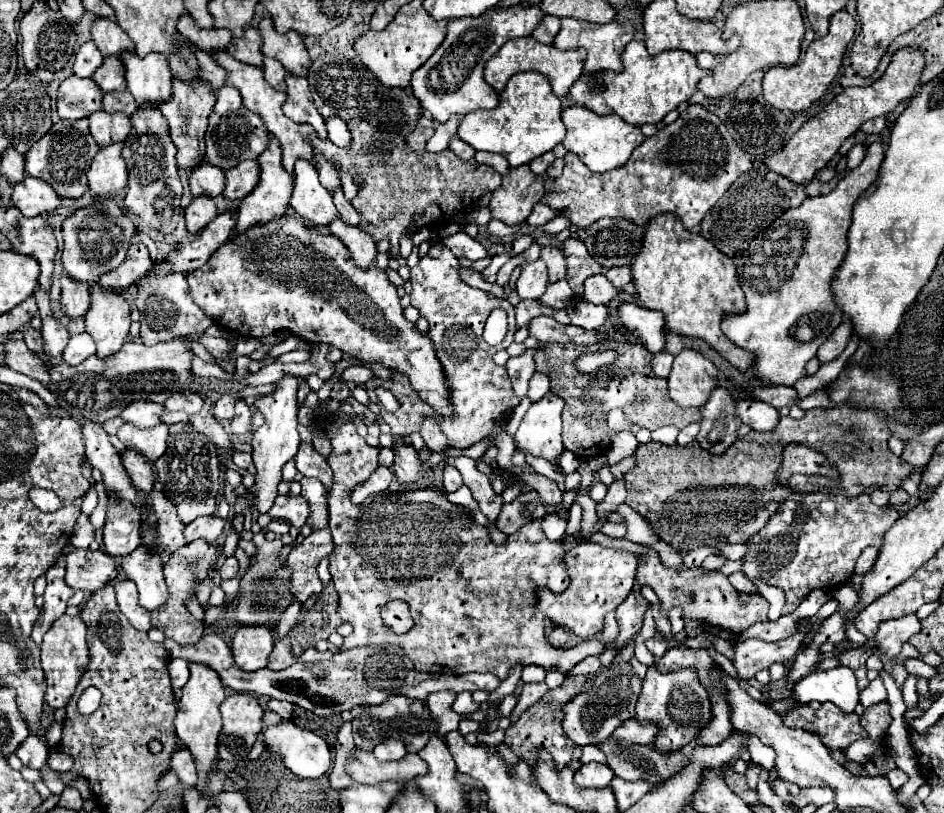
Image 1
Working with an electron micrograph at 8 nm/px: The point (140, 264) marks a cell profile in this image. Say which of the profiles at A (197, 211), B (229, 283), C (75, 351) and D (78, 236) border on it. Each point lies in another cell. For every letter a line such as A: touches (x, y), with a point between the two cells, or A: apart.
A: apart
B: apart
C: apart
D: touches (119, 264)

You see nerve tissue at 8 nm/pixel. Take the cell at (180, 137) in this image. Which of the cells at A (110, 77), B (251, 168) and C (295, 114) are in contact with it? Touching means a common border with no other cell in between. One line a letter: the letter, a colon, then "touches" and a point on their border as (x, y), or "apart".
A: apart
B: apart
C: apart

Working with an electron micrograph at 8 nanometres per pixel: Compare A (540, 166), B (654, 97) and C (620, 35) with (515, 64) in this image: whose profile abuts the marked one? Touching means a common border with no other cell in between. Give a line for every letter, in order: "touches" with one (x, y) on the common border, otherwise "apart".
A: apart
B: touches (574, 83)
C: touches (574, 49)

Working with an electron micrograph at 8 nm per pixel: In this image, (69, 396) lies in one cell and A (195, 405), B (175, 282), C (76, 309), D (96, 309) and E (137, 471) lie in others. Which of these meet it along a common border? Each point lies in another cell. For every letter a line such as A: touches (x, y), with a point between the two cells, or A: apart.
A: touches (175, 392)
B: touches (161, 341)
C: apart
D: touches (113, 352)
E: apart

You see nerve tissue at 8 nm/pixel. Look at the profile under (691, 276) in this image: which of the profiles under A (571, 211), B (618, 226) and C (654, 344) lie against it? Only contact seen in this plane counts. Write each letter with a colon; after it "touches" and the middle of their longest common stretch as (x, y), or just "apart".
A: touches (673, 215)
B: touches (641, 246)
C: touches (659, 311)

